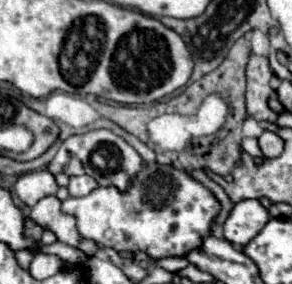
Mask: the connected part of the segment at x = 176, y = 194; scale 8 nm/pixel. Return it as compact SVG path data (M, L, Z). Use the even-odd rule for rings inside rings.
M153 164L137 174L125 194L113 186L95 188L83 198L67 198L61 210L77 218L77 230L83 238L117 252L147 252L159 260L165 256L185 256L201 246L201 238L211 232L211 224L219 212L219 202L205 186L183 170Z

